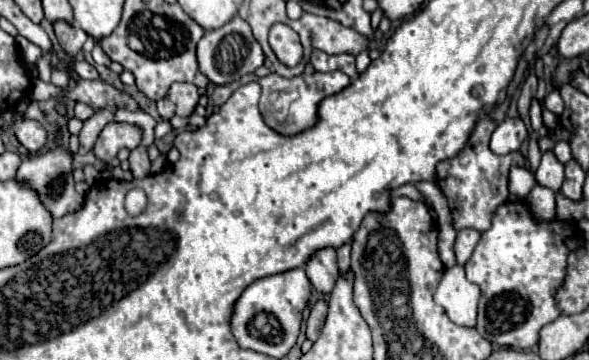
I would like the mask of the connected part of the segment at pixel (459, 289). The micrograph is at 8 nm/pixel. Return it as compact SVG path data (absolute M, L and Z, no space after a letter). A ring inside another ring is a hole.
M455 265L451 269L445 269L435 291L435 303L445 309L447 317L453 323L463 327L475 327L479 295L479 287L465 277L465 269Z

